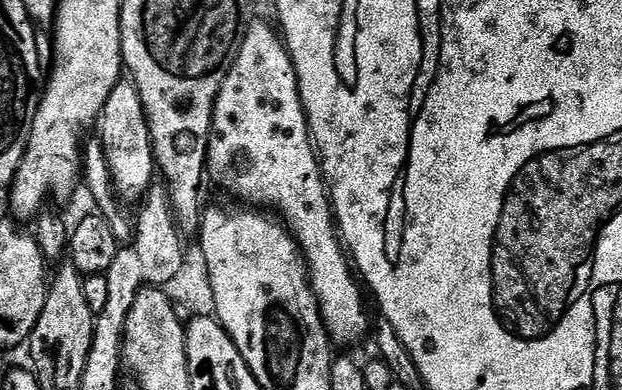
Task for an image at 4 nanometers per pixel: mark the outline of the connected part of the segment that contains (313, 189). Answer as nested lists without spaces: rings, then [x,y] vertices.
[[[267,20],[254,21],[249,29],[247,26],[243,30],[236,56],[232,58],[232,66],[222,83],[212,112],[212,120],[216,126],[213,126],[208,140],[208,169],[211,176],[213,173],[224,180],[225,187],[234,196],[257,201],[260,204],[257,206],[260,207],[273,205],[281,213],[279,216],[283,224],[296,238],[296,243],[304,254],[304,263],[308,267],[308,284],[312,287],[316,302],[320,304],[320,317],[324,321],[324,328],[328,330],[329,338],[337,346],[348,345],[351,341],[358,340],[364,332],[369,332],[370,318],[364,314],[365,294],[336,228],[330,189],[325,182],[320,158],[308,132],[308,118],[304,115],[304,104],[300,101],[300,88],[296,82],[296,68],[292,56],[288,54],[288,47],[281,34],[273,26],[272,30]]]

